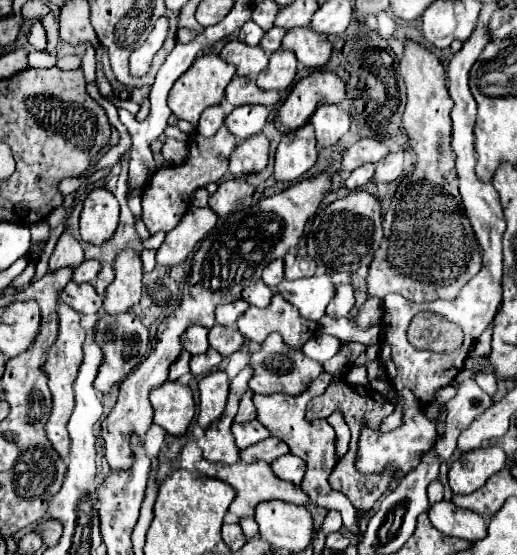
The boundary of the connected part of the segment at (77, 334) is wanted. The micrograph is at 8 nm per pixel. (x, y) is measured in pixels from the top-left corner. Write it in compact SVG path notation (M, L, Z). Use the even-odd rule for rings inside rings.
M58 304L58 314L60 314L60 334L58 334L58 340L56 344L46 352L48 356L48 362L44 366L46 374L48 374L48 386L52 390L52 396L54 396L54 408L52 408L52 414L50 414L50 420L46 424L46 434L48 434L48 440L52 442L54 450L62 456L62 458L68 458L70 454L70 436L68 436L68 430L66 430L66 424L72 416L72 408L74 408L74 388L72 388L72 382L78 374L78 368L82 364L82 344L84 344L84 338L86 338L86 330L80 326L80 314L76 310L72 310L68 304Z

